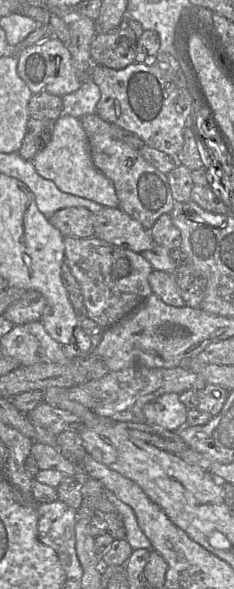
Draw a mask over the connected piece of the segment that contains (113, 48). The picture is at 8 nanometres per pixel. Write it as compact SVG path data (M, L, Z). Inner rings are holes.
M118 29L97 33L90 45L90 54L95 64L114 70L122 70L135 62L136 51L127 46Z

